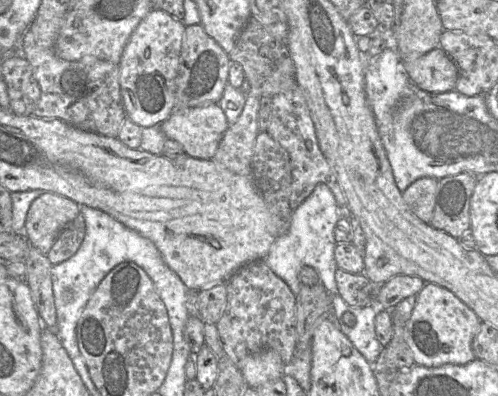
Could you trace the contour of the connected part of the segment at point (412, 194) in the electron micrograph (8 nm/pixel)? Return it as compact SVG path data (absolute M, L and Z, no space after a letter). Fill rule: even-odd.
M422 177L402 192L402 198L413 215L425 223L433 217L437 186L437 179Z

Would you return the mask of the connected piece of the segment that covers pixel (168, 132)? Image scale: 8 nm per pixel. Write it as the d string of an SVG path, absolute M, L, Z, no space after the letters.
M210 103L174 110L160 128L167 138L182 145L185 154L211 159L228 125L219 104Z

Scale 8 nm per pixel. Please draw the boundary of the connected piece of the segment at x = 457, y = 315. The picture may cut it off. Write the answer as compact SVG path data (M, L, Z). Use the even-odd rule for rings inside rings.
M425 283L417 294L412 314L405 326L405 342L410 348L415 364L439 367L444 364L465 365L475 359L472 341L482 323L475 312L451 291L435 283Z

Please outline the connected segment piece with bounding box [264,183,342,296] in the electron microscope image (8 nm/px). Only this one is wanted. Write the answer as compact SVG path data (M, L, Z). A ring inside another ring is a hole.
M324 183L316 185L313 192L294 209L289 229L275 240L265 256L265 263L289 286L295 296L301 288L299 271L304 265L317 271L320 282L330 295L338 294L335 280L338 267L335 261L334 229L341 216L342 210L329 187Z

